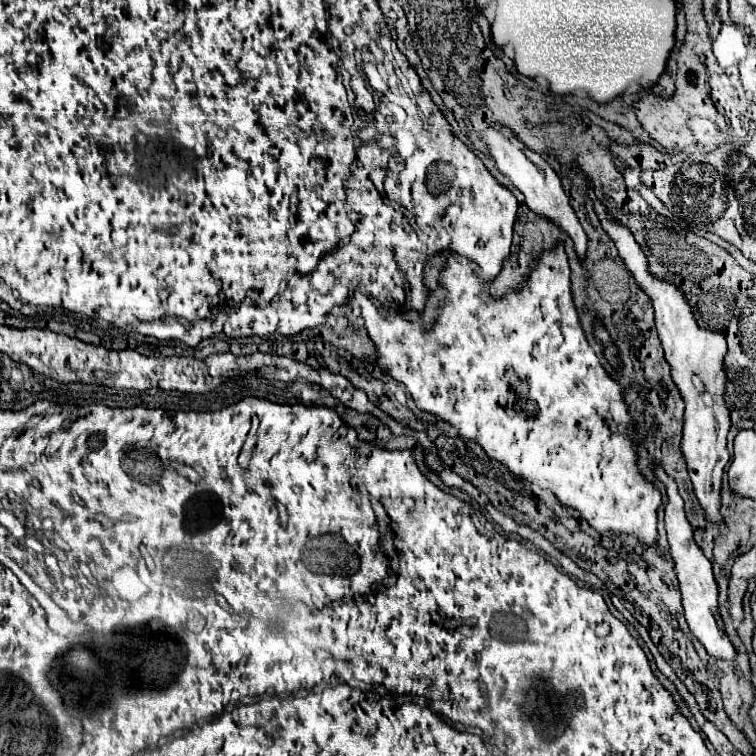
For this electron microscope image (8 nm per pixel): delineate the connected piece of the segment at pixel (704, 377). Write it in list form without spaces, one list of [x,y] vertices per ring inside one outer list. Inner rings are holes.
[[[589,185],[589,193],[587,195],[593,201],[593,207],[595,207],[595,213],[597,213],[599,221],[601,221],[603,231],[615,243],[615,247],[619,251],[619,257],[623,259],[625,267],[633,275],[637,287],[653,303],[655,327],[657,327],[659,339],[663,343],[665,359],[669,361],[673,381],[679,387],[681,397],[685,399],[685,423],[683,423],[681,449],[683,449],[683,455],[685,455],[685,461],[687,461],[687,471],[689,471],[689,477],[693,481],[695,495],[697,495],[697,499],[701,503],[705,519],[709,523],[721,525],[721,523],[725,523],[725,519],[721,515],[721,483],[723,483],[725,465],[729,463],[727,433],[731,429],[731,411],[725,405],[727,373],[725,373],[725,363],[723,363],[723,359],[727,355],[727,341],[725,341],[725,337],[721,333],[713,333],[713,331],[701,329],[697,319],[695,319],[695,315],[693,315],[693,307],[689,305],[689,301],[681,293],[681,289],[675,287],[675,283],[663,281],[663,279],[655,277],[649,271],[649,261],[643,255],[643,251],[641,251],[639,243],[635,241],[633,233],[625,225],[621,225],[619,221],[613,221],[613,215],[597,199],[597,195],[595,195],[591,185]]]

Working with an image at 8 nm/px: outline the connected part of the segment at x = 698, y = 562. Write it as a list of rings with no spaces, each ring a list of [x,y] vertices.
[[[655,467],[655,475],[667,487],[669,503],[665,507],[665,527],[667,527],[671,557],[675,561],[675,571],[677,571],[677,577],[679,577],[679,583],[681,583],[681,597],[683,597],[687,623],[689,623],[693,635],[699,639],[699,643],[707,649],[707,653],[713,659],[721,659],[721,661],[731,663],[731,661],[735,661],[737,651],[735,651],[733,643],[729,641],[729,637],[725,635],[725,631],[721,627],[721,619],[719,619],[719,587],[715,583],[713,571],[711,571],[711,561],[703,555],[703,551],[699,549],[699,545],[693,539],[693,529],[691,529],[691,525],[689,525],[689,521],[685,517],[683,499],[677,493],[675,481],[669,475],[665,475],[665,471],[661,467]]]

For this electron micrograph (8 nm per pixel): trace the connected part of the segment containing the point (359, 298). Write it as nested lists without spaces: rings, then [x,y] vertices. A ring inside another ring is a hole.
[[[559,243],[555,249],[543,251],[519,285],[521,289],[501,299],[487,297],[473,269],[459,265],[455,257],[447,259],[439,285],[445,293],[445,303],[431,329],[423,329],[409,319],[387,321],[365,293],[355,293],[355,303],[361,309],[365,329],[375,345],[375,359],[383,375],[403,383],[419,409],[455,425],[459,435],[481,445],[491,459],[509,467],[523,483],[549,489],[563,507],[579,511],[601,535],[633,535],[641,545],[655,547],[659,539],[657,509],[661,507],[661,491],[637,469],[639,455],[631,441],[633,423],[629,405],[625,403],[625,387],[603,369],[585,337],[573,303],[569,263],[563,245]],[[507,369],[513,369],[525,381],[527,395],[537,407],[537,417],[531,419],[515,411],[521,401],[505,377]]]

